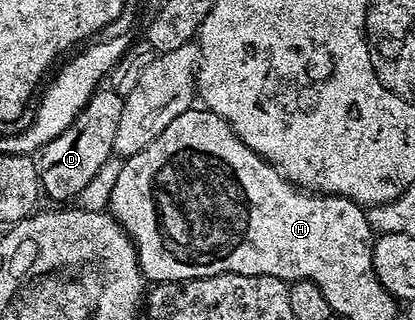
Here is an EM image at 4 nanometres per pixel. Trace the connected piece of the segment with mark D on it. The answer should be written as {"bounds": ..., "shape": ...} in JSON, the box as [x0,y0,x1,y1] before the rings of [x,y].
{"bounds":[37,88,122,204],"shape":[[[100,88],[88,100],[80,116],[76,116],[76,120],[72,120],[72,124],[68,124],[68,128],[64,128],[64,132],[56,136],[56,140],[42,147],[37,159],[38,180],[45,197],[47,194],[48,197],[55,198],[58,201],[55,203],[58,204],[69,203],[66,202],[69,198],[70,201],[77,199],[88,180],[92,180],[92,176],[96,176],[96,172],[100,172],[100,168],[112,157],[122,99],[117,91]]]}

